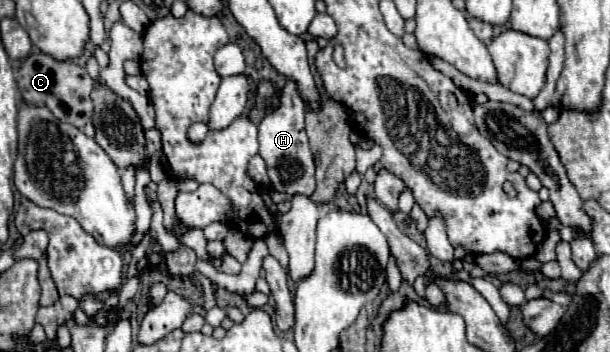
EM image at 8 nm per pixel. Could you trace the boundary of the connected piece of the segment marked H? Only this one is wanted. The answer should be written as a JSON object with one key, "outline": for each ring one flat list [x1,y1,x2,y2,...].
{"outline":[[288,81,280,95,280,105,274,111,268,111,266,117,258,125,258,143,260,143,260,157,266,161,268,177,276,191,284,193,298,193,298,191,314,191,314,157,308,145,308,135,304,129,304,115,306,105,300,99,296,85]]}

